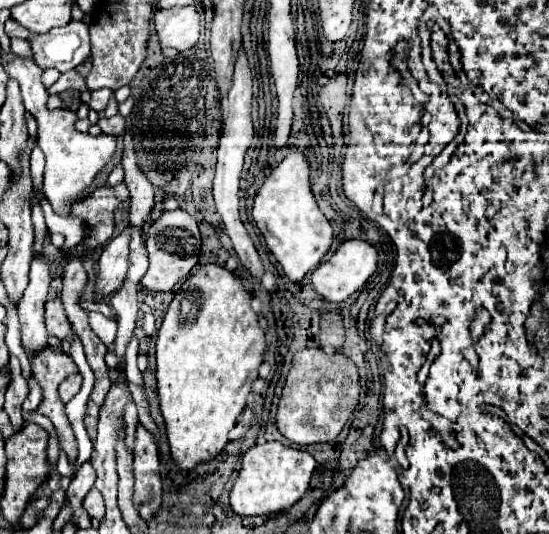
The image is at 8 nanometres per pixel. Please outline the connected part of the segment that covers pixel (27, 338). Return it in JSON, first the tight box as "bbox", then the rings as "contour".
{"bbox":[19,257,51,357],"contour":[[[39,257],[31,263],[31,281],[19,301],[21,343],[29,357],[47,347],[47,331],[43,321],[43,307],[51,283],[51,265]]]}

